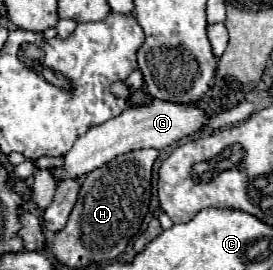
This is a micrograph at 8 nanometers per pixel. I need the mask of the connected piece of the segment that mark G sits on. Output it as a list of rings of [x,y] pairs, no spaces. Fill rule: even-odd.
[[[152,101],[150,105],[144,107],[130,107],[122,115],[88,129],[70,153],[64,155],[64,167],[54,169],[56,179],[66,179],[66,177],[82,177],[106,163],[110,163],[114,157],[122,153],[130,153],[134,149],[164,149],[168,145],[174,145],[176,141],[198,133],[198,129],[208,121],[206,113],[198,105],[174,105],[168,101]]]

